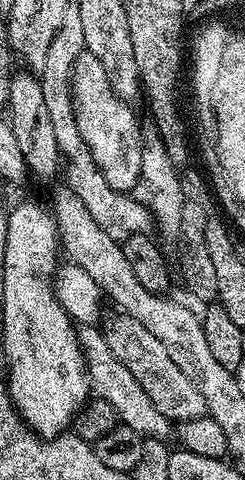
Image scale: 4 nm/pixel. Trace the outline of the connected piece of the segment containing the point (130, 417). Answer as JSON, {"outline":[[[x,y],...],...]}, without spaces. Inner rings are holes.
{"outline":[[[92,324],[82,325],[78,329],[78,334],[79,345],[87,360],[87,374],[91,381],[92,393],[98,399],[109,402],[109,406],[113,406],[113,410],[119,416],[120,424],[137,430],[137,434],[141,434],[144,438],[166,441],[167,435],[170,432],[172,435],[173,432],[172,420],[165,414],[161,414],[161,410],[157,410],[157,406],[153,406],[153,398],[149,398],[149,394],[145,394],[145,390],[141,390],[141,382],[137,382],[137,378],[133,378],[133,374],[129,374],[129,370],[125,370],[122,362],[117,362],[117,354],[113,354],[113,350],[109,350],[106,335]]]}

